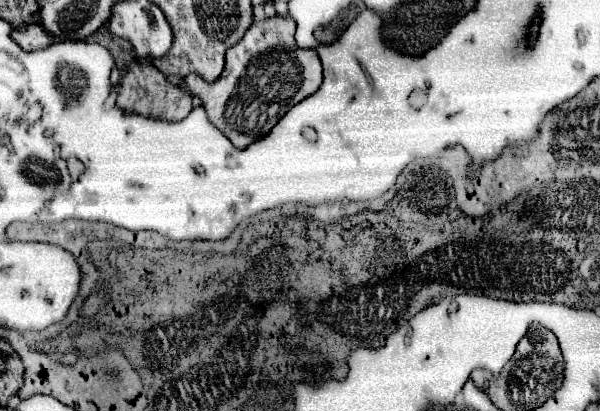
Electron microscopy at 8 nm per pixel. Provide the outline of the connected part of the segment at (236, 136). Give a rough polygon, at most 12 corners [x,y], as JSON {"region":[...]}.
{"region":[[290,18],[252,24],[218,80],[184,78],[240,150],[322,84]]}

